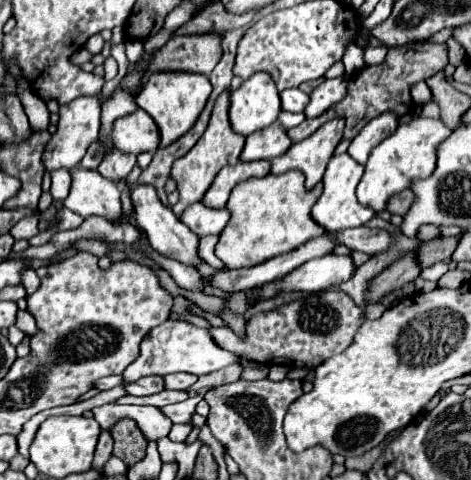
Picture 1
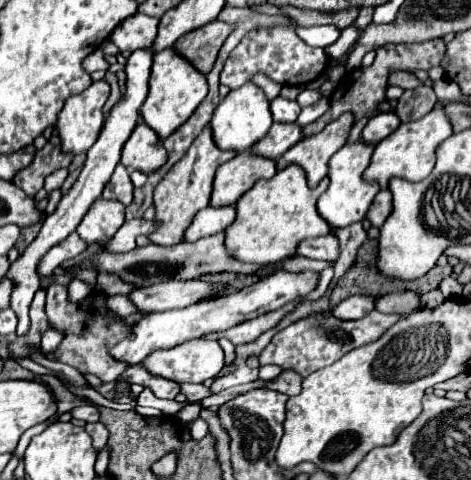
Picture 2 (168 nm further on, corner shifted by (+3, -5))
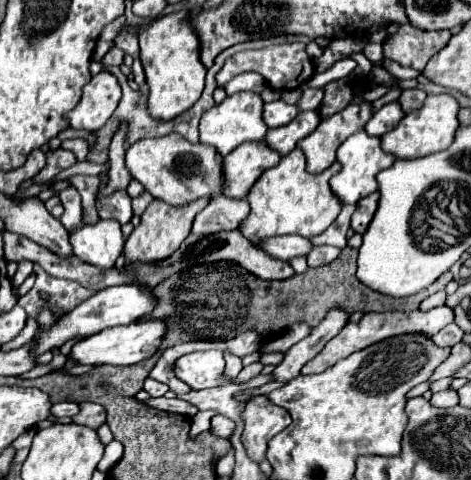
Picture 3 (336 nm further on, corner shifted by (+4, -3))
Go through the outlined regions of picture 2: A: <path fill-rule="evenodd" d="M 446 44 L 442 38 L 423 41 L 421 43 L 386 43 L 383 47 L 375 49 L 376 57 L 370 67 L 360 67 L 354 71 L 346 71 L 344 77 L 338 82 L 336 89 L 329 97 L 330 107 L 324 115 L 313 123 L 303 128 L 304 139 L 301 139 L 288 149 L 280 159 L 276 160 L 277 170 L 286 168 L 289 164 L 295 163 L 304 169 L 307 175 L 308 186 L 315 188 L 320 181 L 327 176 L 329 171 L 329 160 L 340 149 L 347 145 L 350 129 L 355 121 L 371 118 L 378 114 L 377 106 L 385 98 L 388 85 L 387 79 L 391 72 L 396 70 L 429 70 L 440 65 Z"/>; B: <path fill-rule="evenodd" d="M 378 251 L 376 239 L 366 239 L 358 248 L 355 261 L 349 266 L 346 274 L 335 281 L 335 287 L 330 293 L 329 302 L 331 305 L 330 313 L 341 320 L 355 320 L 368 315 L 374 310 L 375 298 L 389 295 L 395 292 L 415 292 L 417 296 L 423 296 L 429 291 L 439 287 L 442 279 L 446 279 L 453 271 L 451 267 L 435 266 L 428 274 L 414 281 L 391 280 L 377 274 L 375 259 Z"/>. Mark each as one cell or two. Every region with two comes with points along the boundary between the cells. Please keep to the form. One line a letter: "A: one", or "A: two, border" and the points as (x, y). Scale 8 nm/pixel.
A: two, border (355, 120), (353, 115), (347, 111), (328, 122), (317, 132), (305, 136)
B: two, border (374, 298), (369, 295), (355, 294), (344, 298), (331, 308)

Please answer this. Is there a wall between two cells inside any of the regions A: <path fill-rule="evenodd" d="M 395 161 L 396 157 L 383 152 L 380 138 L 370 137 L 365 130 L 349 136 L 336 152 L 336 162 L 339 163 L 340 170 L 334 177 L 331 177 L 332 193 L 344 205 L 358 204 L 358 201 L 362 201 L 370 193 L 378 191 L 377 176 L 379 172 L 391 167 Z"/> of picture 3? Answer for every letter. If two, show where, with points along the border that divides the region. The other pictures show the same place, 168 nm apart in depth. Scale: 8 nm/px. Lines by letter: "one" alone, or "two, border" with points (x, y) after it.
A: one

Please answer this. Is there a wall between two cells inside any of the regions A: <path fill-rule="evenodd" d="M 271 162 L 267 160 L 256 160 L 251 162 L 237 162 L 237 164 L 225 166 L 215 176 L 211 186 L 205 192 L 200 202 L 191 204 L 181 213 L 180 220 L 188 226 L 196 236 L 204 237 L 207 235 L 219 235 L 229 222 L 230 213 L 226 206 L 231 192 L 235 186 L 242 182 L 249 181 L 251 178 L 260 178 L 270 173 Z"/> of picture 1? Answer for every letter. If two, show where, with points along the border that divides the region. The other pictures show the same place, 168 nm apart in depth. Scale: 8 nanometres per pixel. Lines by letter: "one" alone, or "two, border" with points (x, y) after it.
A: two, border (200, 200), (208, 207), (225, 208)

